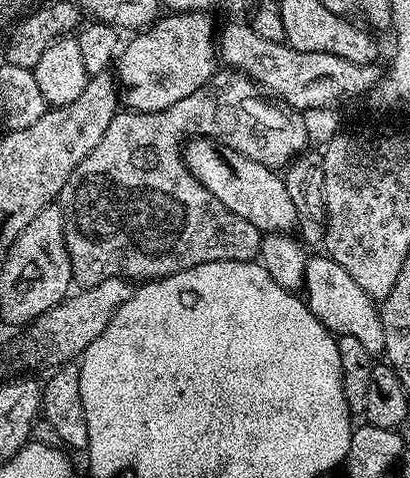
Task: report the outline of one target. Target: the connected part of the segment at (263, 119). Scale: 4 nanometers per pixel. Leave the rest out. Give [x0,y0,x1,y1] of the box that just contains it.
[59,71,310,289]

